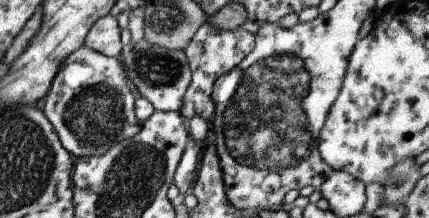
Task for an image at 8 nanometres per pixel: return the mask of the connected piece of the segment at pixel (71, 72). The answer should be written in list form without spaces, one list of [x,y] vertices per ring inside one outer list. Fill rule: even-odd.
[[[80,46],[66,57],[56,71],[44,96],[42,112],[56,132],[60,144],[74,160],[100,156],[114,143],[132,138],[140,130],[140,123],[133,113],[136,95],[121,62],[115,57]]]

